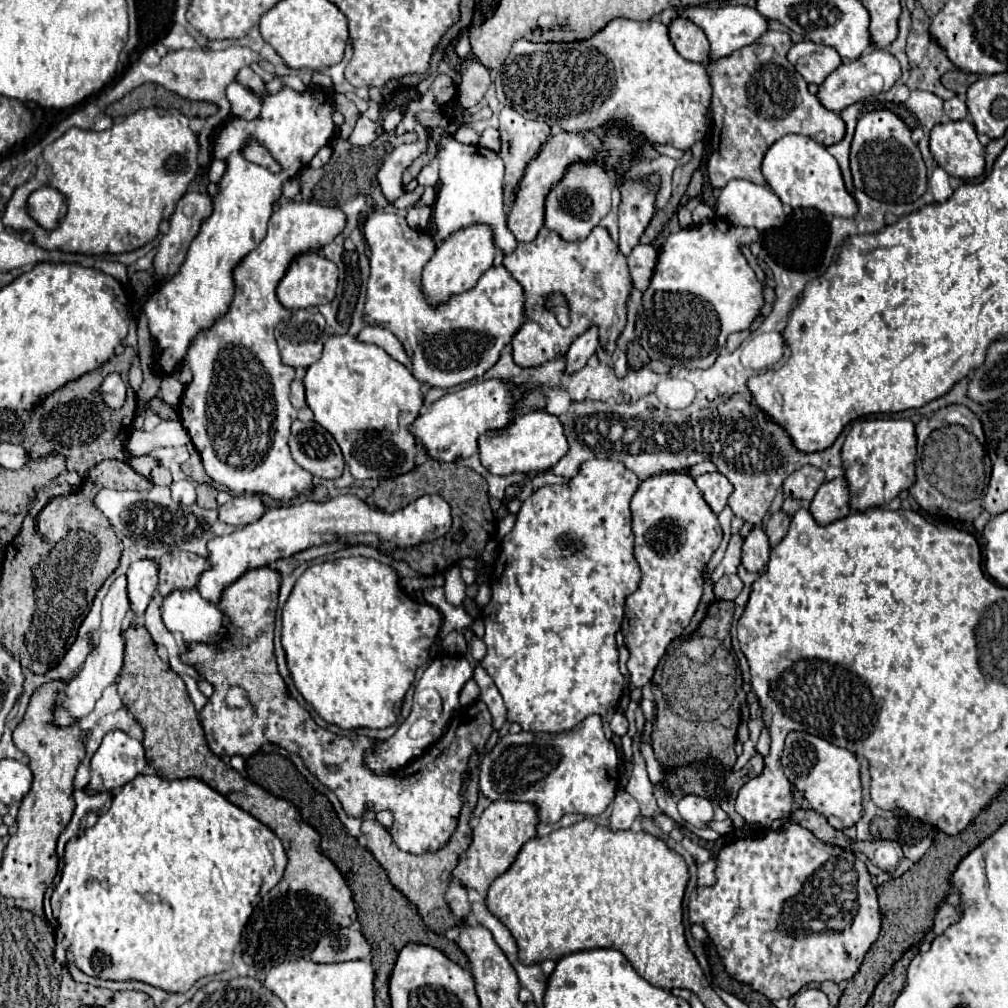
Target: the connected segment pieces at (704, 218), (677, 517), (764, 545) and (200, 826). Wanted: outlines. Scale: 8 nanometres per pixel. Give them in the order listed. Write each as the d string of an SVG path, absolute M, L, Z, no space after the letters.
M697 203L695 209L691 211L691 215L693 215L693 223L695 223L695 225L701 225L701 223L711 221L711 219L715 217L715 211L713 211L711 207L707 207L705 203Z
M661 473L641 481L631 499L631 513L635 559L643 577L639 589L627 597L623 631L631 651L627 661L631 689L637 689L651 681L667 645L683 633L695 615L703 593L701 571L721 543L721 527L687 473Z
M761 527L751 529L751 533L745 537L745 543L743 543L741 565L749 573L761 573L767 561L769 561L769 537Z
M137 775L133 781L123 785L119 793L113 795L111 807L99 815L93 827L89 827L81 837L73 837L65 845L63 861L65 867L61 871L59 885L51 895L51 907L53 907L53 917L61 925L61 931L71 941L71 953L75 965L91 977L101 977L111 981L143 981L167 993L185 993L193 987L197 979L231 969L233 951L239 945L245 923L251 917L255 905L261 901L261 897L281 881L287 865L287 855L279 837L269 827L257 821L251 813L229 803L221 793L211 789L207 783L193 777L167 781L161 779L159 775Z

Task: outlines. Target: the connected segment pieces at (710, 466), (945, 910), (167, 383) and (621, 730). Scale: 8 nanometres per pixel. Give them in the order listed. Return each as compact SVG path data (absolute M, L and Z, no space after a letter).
M703 461L688 469L688 474L695 478L696 476L702 475L703 473L711 473L717 471L715 464L711 461Z
M941 903L941 905L937 907L935 919L933 919L933 931L935 931L937 935L941 935L951 923L959 921L959 915L961 915L961 913L959 913L955 907L951 907L951 905L947 905L947 903Z
M169 375L169 377L163 377L161 381L161 391L159 391L159 397L163 401L181 401L181 395L183 395L183 385L177 381L177 377Z
M617 711L615 715L613 715L613 719L611 719L611 731L615 733L615 735L625 735L627 733L627 719L625 719L625 715L621 713L621 711Z

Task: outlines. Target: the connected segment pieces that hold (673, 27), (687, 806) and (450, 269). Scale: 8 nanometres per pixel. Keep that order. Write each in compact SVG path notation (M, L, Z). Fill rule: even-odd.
M677 17L671 25L669 25L669 37L673 47L677 49L677 53L689 61L695 63L705 63L709 57L709 41L703 33L703 29L699 29L691 19L685 17Z
M687 795L677 803L677 809L679 815L695 827L705 827L705 823L713 819L713 805L705 805L703 797Z
M469 225L457 229L447 237L431 257L431 261L423 269L423 293L431 305L445 303L451 295L463 293L471 289L477 279L493 265L495 259L495 241L493 229L489 225Z

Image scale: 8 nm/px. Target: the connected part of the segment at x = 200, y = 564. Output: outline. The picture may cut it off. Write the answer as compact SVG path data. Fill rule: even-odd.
M177 551L159 559L159 593L165 597L173 589L195 589L203 571L209 569L209 561L195 553Z

